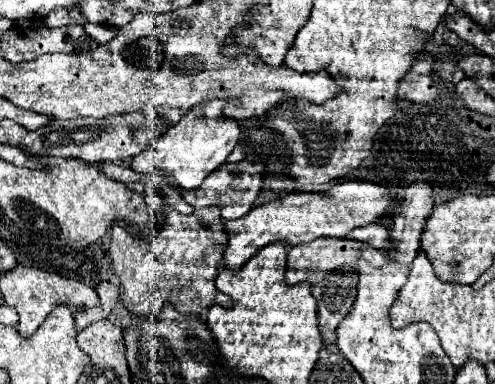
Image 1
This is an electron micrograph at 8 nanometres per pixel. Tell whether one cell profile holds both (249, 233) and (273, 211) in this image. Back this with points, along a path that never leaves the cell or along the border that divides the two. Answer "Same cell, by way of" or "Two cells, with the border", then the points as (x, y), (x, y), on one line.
Same cell, by way of (251, 235), (264, 212)

